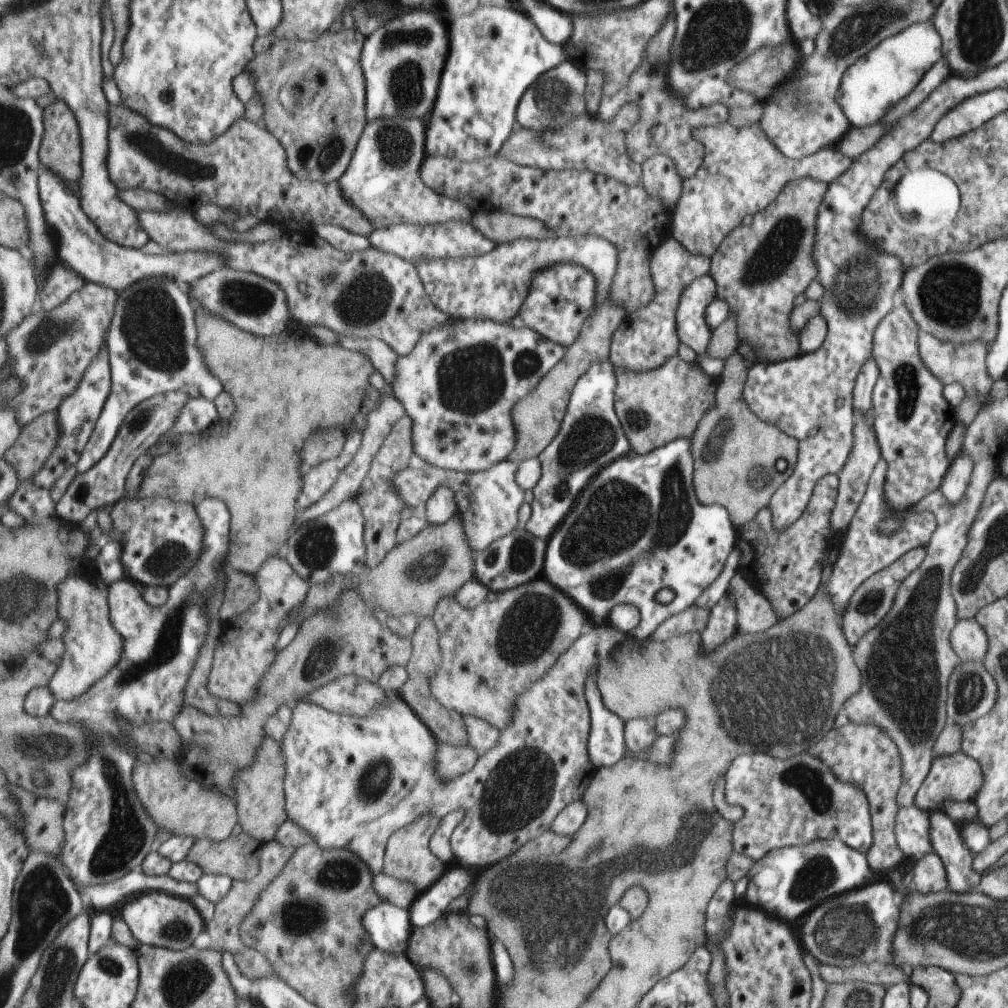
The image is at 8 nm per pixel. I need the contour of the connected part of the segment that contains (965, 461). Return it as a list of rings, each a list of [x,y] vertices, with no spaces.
[[[963,449],[949,467],[949,472],[944,478],[944,482],[938,490],[938,494],[942,498],[942,502],[948,502],[948,504],[958,504],[970,482],[970,476],[973,472],[972,458],[966,454],[966,450]]]

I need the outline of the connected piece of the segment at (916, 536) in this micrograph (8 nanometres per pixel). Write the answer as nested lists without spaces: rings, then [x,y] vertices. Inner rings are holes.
[[[881,458],[877,466],[874,467],[873,474],[869,479],[868,490],[865,492],[865,496],[850,522],[846,534],[840,538],[840,544],[838,544],[839,555],[835,560],[832,576],[826,582],[826,596],[836,600],[838,624],[840,625],[842,625],[842,616],[848,608],[850,598],[865,580],[870,579],[870,576],[876,575],[884,568],[890,567],[901,556],[906,555],[906,552],[914,548],[925,547],[937,530],[937,517],[930,511],[912,512],[911,510],[903,510],[902,512],[896,512],[896,514],[890,512],[890,508],[886,506],[884,492],[887,471],[886,460]],[[886,518],[896,518],[900,522],[900,528],[896,532],[892,532],[890,536],[884,536],[880,532],[880,524]]]

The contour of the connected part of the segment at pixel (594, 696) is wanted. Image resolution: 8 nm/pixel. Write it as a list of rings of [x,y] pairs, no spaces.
[[[598,669],[586,678],[585,695],[590,707],[588,756],[595,770],[616,764],[627,750],[624,721],[608,710],[597,687]]]

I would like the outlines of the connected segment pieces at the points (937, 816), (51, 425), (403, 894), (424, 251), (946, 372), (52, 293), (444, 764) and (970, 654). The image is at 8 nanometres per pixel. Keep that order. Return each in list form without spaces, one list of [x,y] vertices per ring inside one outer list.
[[[942,810],[928,812],[932,851],[945,863],[952,892],[978,891],[980,876],[972,868],[972,853],[964,846],[953,820]]]
[[[58,411],[47,412],[26,426],[18,444],[6,454],[8,460],[20,470],[22,481],[44,470],[60,442],[60,434],[62,426]]]
[[[382,871],[373,876],[373,885],[374,890],[384,902],[402,909],[410,908],[414,898],[418,895],[414,884],[410,884],[410,882],[399,883],[396,878],[383,875]]]
[[[444,222],[444,224],[397,224],[373,230],[369,236],[373,247],[382,252],[398,255],[413,265],[432,258],[466,258],[488,254],[496,248],[493,240],[486,238],[480,230],[470,226],[469,222]]]
[[[920,331],[920,353],[922,362],[929,368],[942,384],[960,384],[966,390],[966,398],[976,398],[980,402],[980,408],[994,402],[992,397],[993,379],[986,370],[986,359],[988,358],[988,347],[984,342],[970,342],[970,344],[952,344],[942,342],[938,337],[927,332]]]
[[[58,260],[50,272],[52,276],[48,284],[41,288],[40,307],[45,310],[62,307],[62,304],[71,300],[74,294],[79,294],[88,282],[82,274],[78,274],[78,270],[72,264],[62,260]]]
[[[434,737],[434,744],[436,744],[436,774],[440,776],[442,782],[466,774],[482,758],[477,749],[469,745],[450,746],[440,742],[437,737]]]
[[[960,620],[953,628],[952,645],[962,662],[983,662],[989,641],[985,629],[976,620]]]

